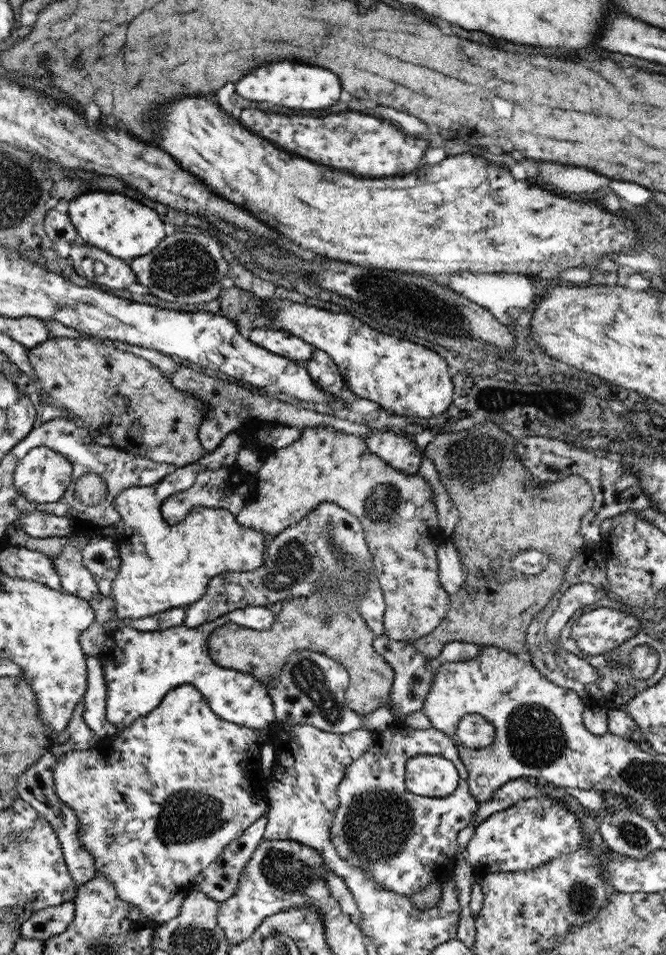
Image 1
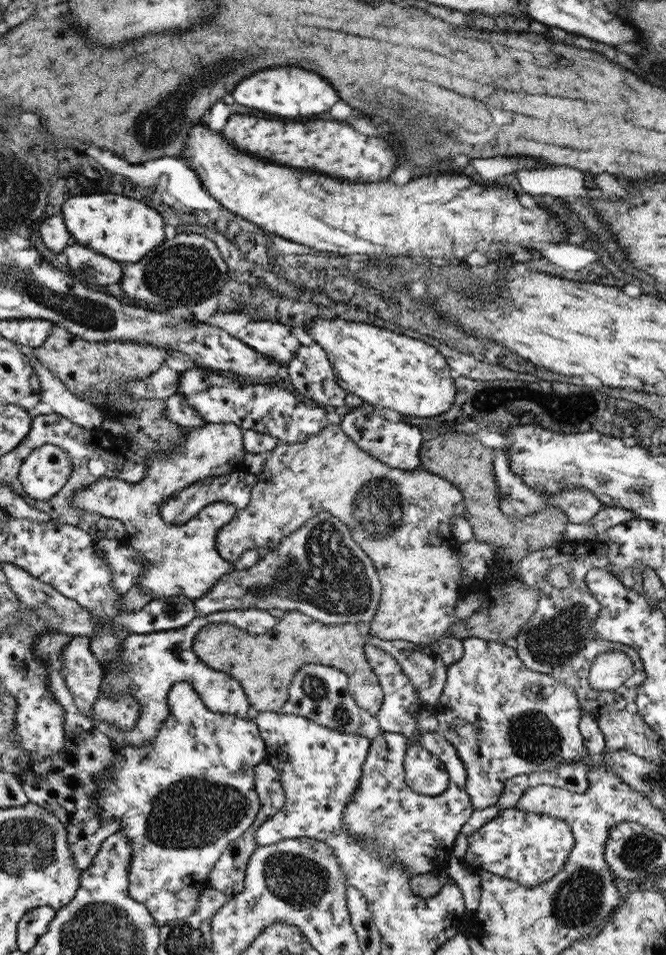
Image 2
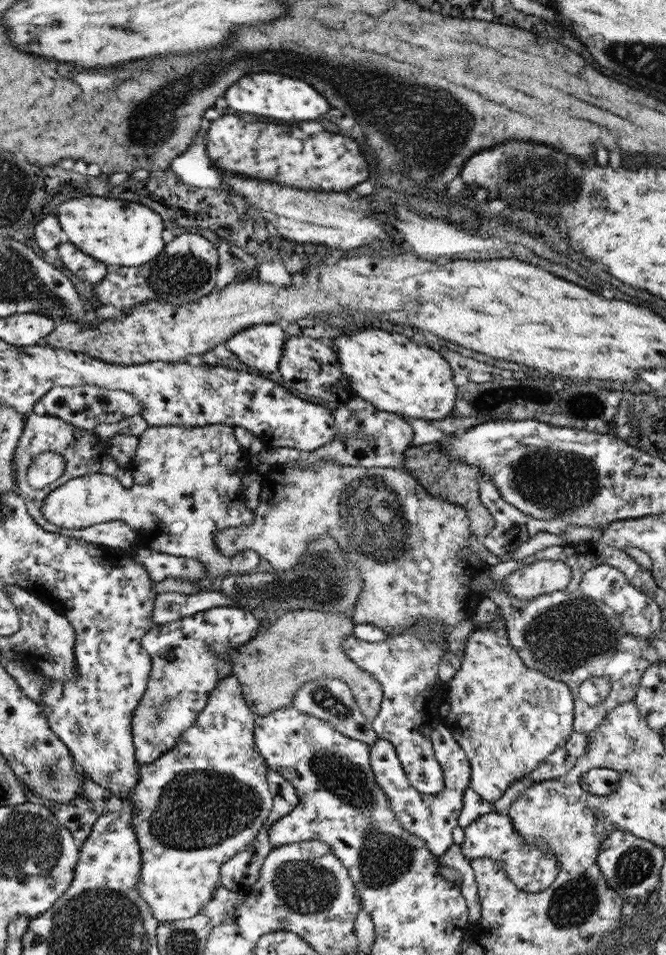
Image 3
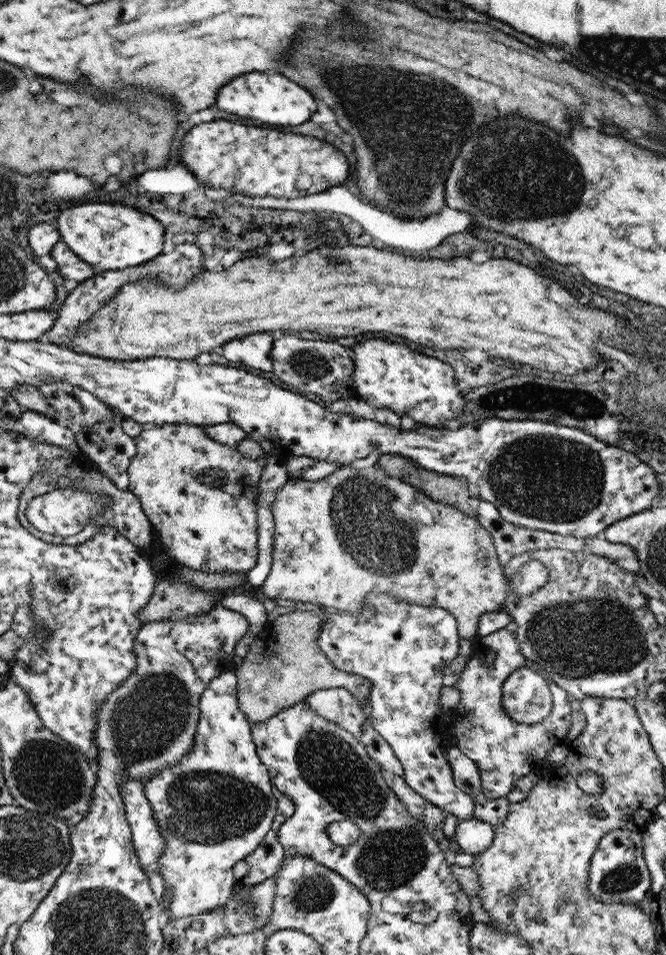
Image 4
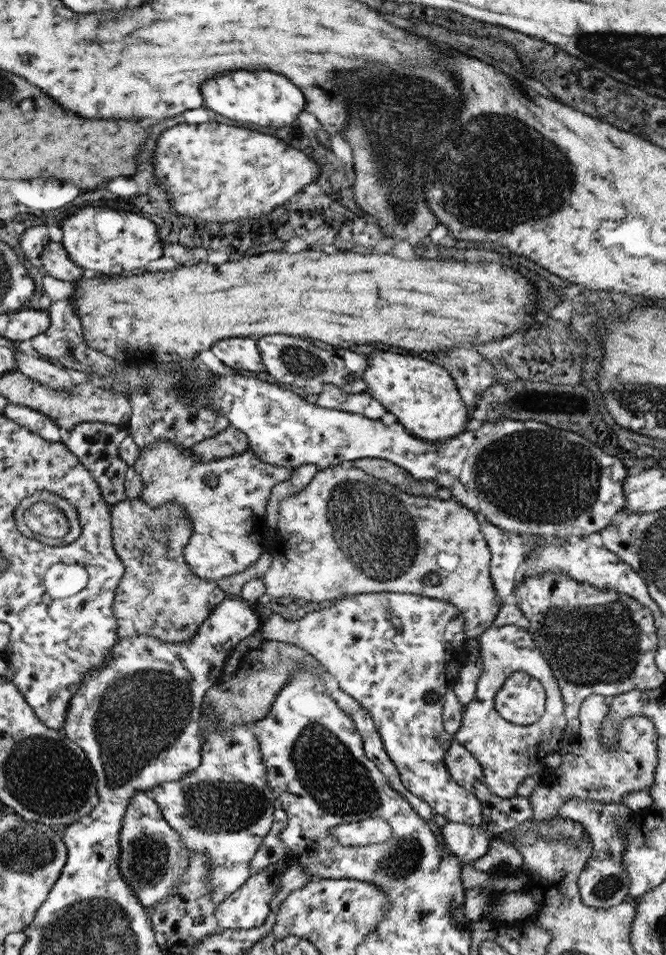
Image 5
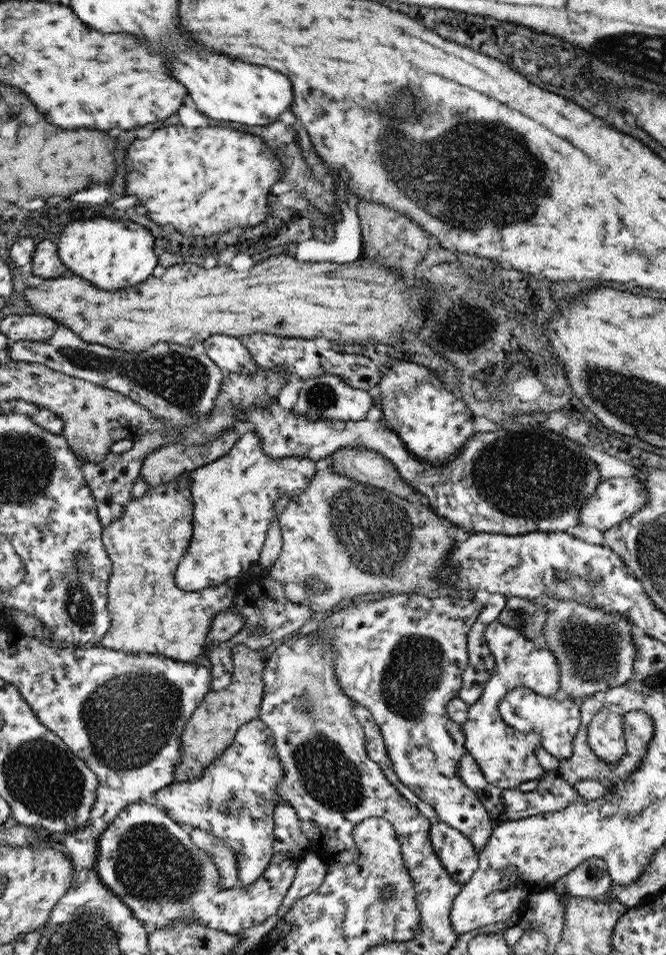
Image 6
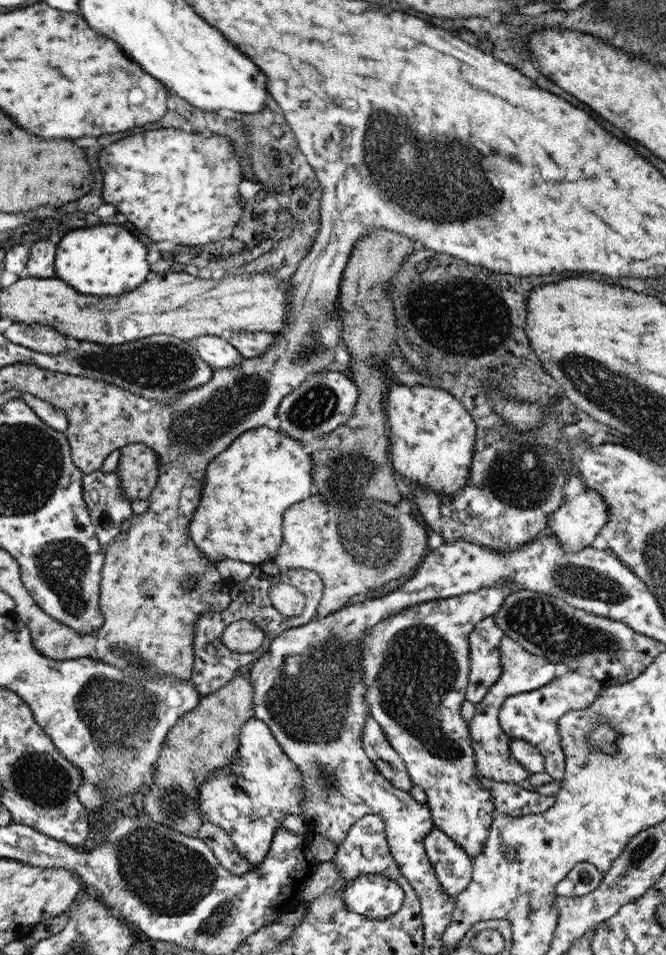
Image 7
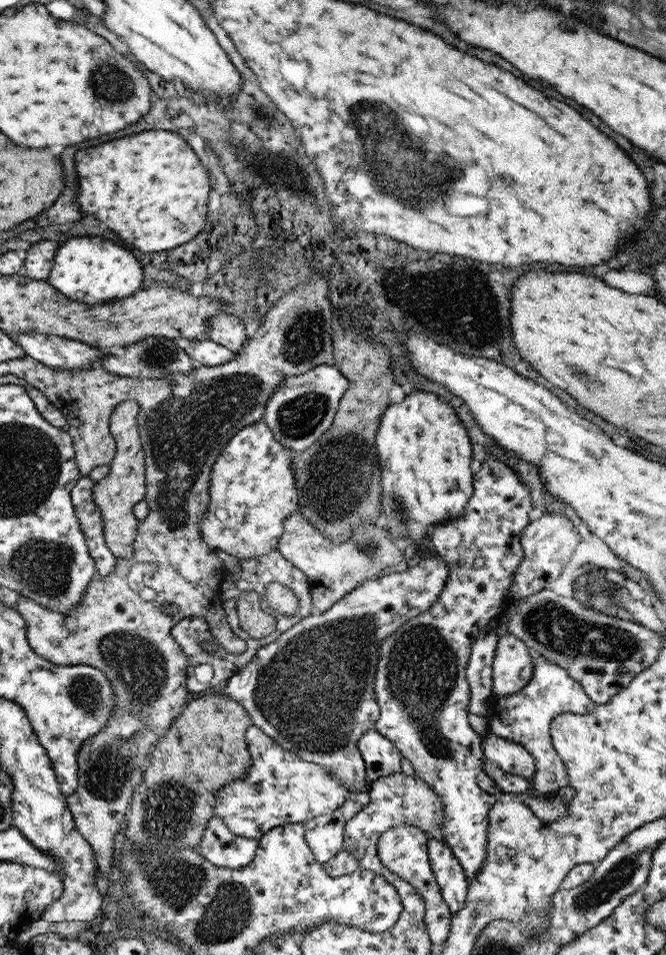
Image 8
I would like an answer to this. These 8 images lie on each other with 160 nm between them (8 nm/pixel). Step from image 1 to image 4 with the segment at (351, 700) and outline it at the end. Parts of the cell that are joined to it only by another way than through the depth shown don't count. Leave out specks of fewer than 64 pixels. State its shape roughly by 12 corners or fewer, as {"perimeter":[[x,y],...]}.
{"perimeter":[[295,610],[268,622],[233,668],[251,724],[324,688],[369,716],[370,682],[335,668]]}

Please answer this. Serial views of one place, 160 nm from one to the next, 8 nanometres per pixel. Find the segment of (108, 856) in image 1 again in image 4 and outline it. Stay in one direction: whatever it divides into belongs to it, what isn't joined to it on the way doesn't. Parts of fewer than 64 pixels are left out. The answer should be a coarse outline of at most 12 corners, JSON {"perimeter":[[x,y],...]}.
{"perimeter":[[204,688],[191,751],[142,785],[169,918],[224,906],[276,810],[236,701]]}

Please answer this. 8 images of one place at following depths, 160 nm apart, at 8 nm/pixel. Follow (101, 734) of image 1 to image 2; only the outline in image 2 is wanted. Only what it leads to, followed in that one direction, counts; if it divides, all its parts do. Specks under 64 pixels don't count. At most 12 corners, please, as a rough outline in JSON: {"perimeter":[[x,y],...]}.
{"perimeter":[[87,635],[61,647],[67,690],[77,710],[90,710],[103,674]]}

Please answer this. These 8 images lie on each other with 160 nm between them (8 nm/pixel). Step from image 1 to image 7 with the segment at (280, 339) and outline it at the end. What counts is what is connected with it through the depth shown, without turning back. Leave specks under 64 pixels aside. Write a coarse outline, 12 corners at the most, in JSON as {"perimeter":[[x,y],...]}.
{"perimeter":[[203,335],[191,345],[213,370],[245,359],[225,339]]}

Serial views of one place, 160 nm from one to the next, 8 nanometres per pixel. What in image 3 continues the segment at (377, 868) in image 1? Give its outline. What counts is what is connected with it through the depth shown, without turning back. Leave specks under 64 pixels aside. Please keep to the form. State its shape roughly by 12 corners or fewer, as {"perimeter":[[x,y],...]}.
{"perimeter":[[443,724],[430,740],[444,791],[408,787],[395,749],[368,747],[373,779],[406,831],[439,858],[453,844],[471,769]]}

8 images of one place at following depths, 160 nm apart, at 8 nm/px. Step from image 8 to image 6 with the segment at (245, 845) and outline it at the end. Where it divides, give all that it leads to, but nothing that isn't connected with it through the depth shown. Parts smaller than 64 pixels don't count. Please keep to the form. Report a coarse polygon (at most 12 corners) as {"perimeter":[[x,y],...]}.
{"perimeter":[[210,832],[191,836],[210,856],[222,890],[237,885],[236,858],[231,848]]}

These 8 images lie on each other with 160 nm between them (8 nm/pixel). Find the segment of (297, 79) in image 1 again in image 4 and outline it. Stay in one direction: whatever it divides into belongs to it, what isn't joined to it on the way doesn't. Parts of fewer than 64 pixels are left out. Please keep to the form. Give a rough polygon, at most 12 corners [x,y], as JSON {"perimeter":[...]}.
{"perimeter":[[247,72],[217,92],[223,112],[297,126],[315,100],[281,74]]}

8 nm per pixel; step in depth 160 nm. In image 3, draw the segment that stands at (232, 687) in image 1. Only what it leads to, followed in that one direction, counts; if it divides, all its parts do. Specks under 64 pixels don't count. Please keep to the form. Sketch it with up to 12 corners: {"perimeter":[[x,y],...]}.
{"perimeter":[[216,606],[140,638],[137,766],[175,747],[258,617]]}

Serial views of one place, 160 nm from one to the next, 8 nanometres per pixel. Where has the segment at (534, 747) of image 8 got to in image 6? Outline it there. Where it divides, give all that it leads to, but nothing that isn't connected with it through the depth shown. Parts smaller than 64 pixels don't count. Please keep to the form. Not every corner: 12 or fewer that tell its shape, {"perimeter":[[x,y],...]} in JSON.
{"perimeter":[[516,686],[500,698],[505,724],[572,756],[580,701]]}

